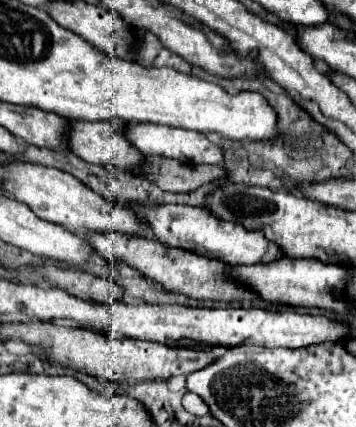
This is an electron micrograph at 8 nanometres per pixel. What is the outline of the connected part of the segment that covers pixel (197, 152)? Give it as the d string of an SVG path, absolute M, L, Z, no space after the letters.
M134 124L124 130L124 136L132 146L136 146L142 154L156 154L156 156L168 156L174 160L180 160L184 164L220 164L220 148L212 144L204 134L172 128L172 126L160 126L160 124Z

